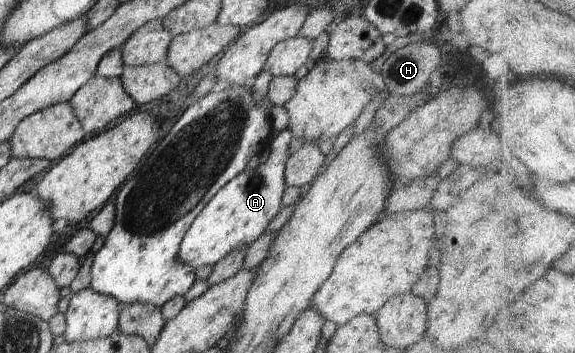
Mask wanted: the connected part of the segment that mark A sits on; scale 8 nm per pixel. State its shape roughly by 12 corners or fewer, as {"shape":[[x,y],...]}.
{"shape":[[277,132],[189,227],[179,261],[213,267],[283,209],[292,139]]}

